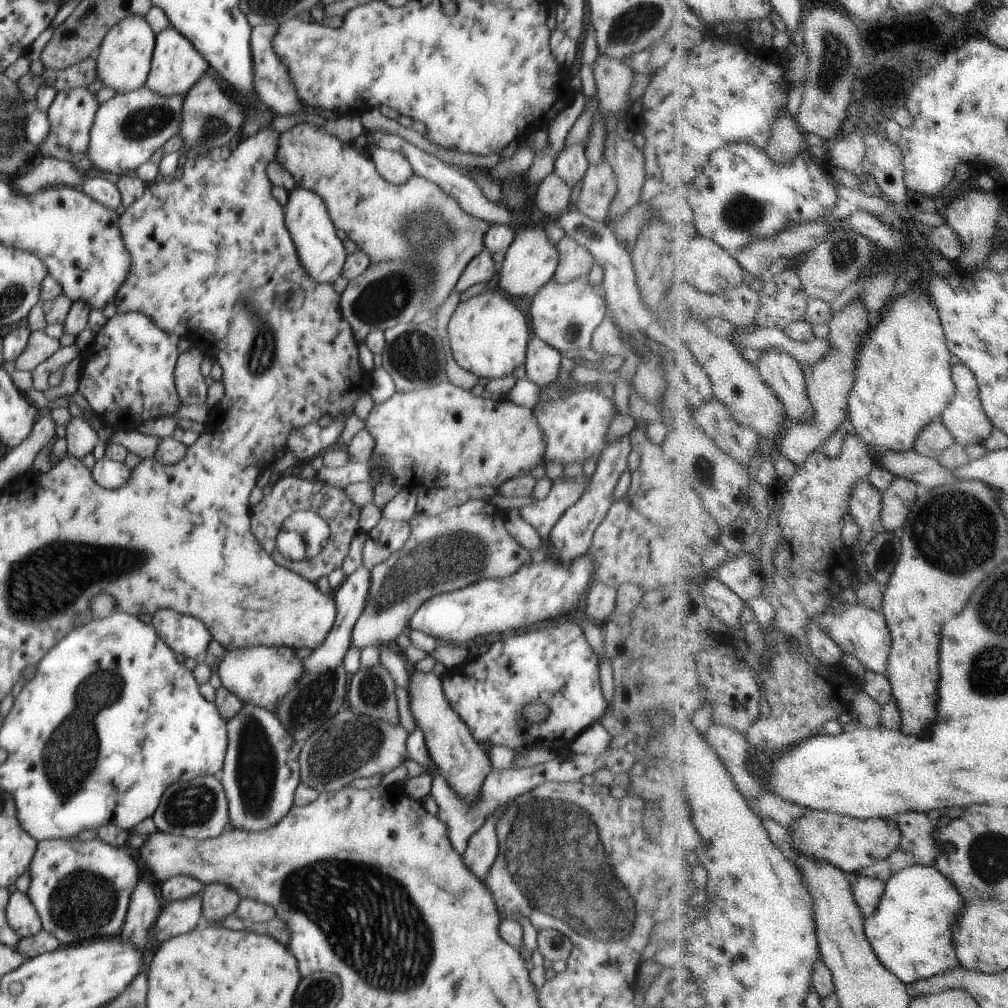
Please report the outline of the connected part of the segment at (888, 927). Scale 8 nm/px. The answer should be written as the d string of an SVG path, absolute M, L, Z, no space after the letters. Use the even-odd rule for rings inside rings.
M916 865L904 869L887 882L880 908L872 918L867 918L865 926L882 962L911 986L915 982L964 967L955 943L955 926L966 907L967 899L959 891L958 885L947 874L943 874L937 865Z

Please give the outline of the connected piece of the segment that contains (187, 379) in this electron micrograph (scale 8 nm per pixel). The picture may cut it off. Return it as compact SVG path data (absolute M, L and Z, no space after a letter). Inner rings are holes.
M194 345L177 358L174 378L181 404L202 406L207 402L207 387L200 372L203 357L201 350Z

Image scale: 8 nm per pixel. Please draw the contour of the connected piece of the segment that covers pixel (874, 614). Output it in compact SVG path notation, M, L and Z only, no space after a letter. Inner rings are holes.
M858 602L855 606L849 604L847 611L842 614L831 614L822 626L844 652L856 656L867 670L888 674L893 652L893 632L886 614Z

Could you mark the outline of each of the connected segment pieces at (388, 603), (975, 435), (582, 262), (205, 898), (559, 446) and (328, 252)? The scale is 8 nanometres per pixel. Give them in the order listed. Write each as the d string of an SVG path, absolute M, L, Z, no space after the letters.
M470 499L437 515L415 514L409 520L411 531L406 544L393 552L371 572L369 598L363 615L356 621L351 644L360 650L367 646L394 645L412 615L423 602L433 596L466 588L482 579L503 579L531 563L530 551L516 542L505 527L505 512L481 499Z
M964 362L952 366L956 394L941 417L958 443L982 444L996 426L983 405L977 374Z
M566 234L556 245L559 261L552 279L564 284L580 277L587 278L595 262L592 253Z
M210 883L205 885L201 896L201 911L212 923L218 924L219 920L235 914L238 906L239 894L228 885Z
M581 388L568 397L538 404L533 413L545 436L543 462L546 464L548 461L554 461L563 469L569 462L577 461L584 464L592 456L597 463L601 452L608 444L604 440L606 431L618 410L613 399L608 399L592 389Z
M297 186L288 192L284 208L285 225L293 238L299 261L316 282L334 284L341 277L348 254L343 242L336 236L337 228L333 225L325 202L315 192Z

